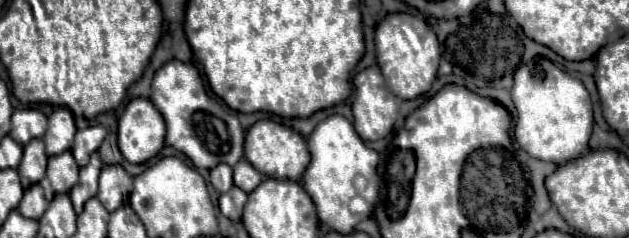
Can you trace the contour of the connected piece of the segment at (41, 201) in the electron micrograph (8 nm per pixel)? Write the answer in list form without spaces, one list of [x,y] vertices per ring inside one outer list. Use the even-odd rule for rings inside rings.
[[[36,184],[36,186],[30,186],[30,188],[24,192],[24,198],[20,200],[18,210],[20,210],[20,214],[24,214],[26,218],[38,220],[38,218],[44,214],[46,206],[48,206],[48,202],[46,202],[46,198],[44,198],[44,188],[42,188],[40,184]]]

